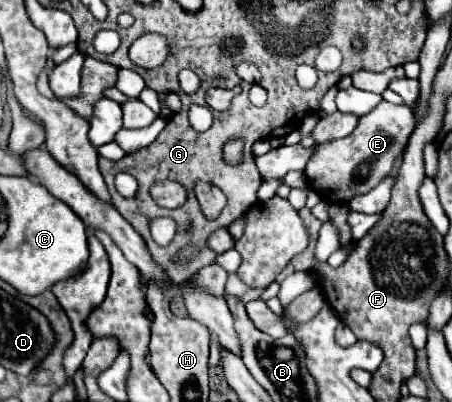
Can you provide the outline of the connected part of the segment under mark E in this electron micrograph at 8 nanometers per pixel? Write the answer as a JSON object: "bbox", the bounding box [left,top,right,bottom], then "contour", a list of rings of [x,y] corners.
{"bbox":[306,102,414,204],"contour":[[[380,102],[370,114],[362,116],[356,128],[338,140],[322,142],[314,156],[306,164],[306,178],[312,190],[328,204],[346,204],[358,194],[366,194],[376,188],[392,170],[396,156],[406,148],[408,138],[414,130],[414,114],[410,106]]]}

